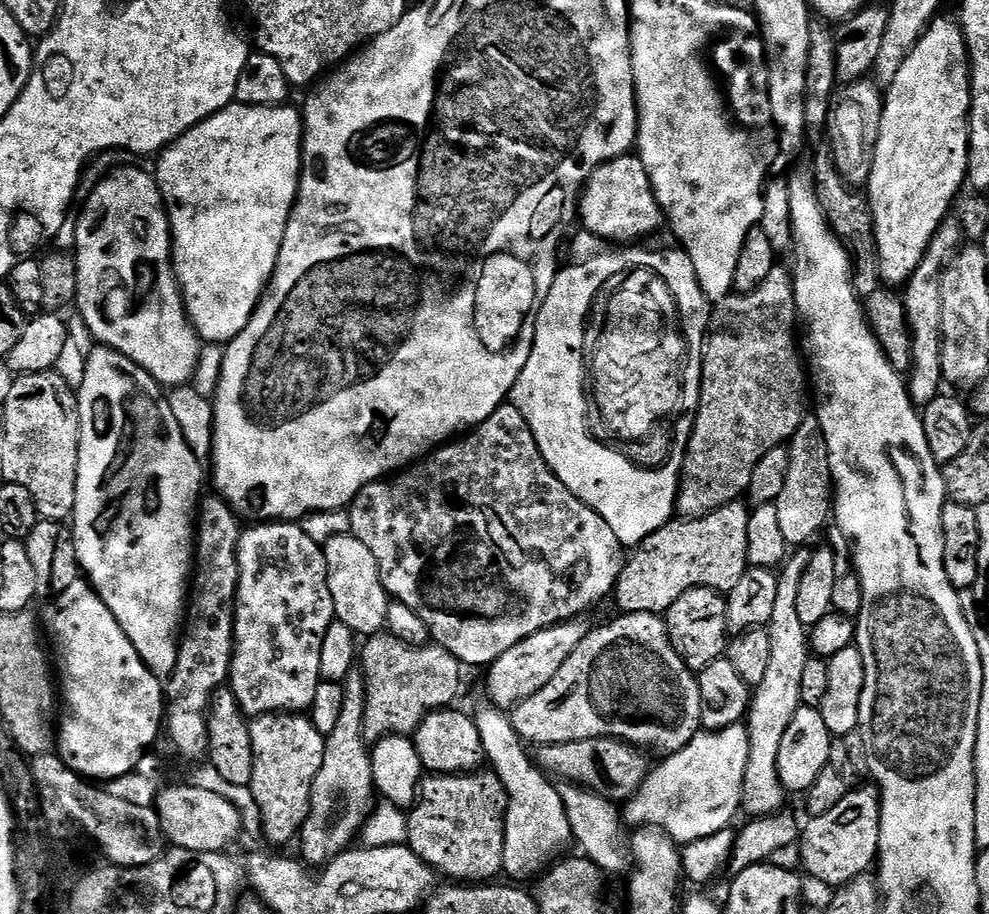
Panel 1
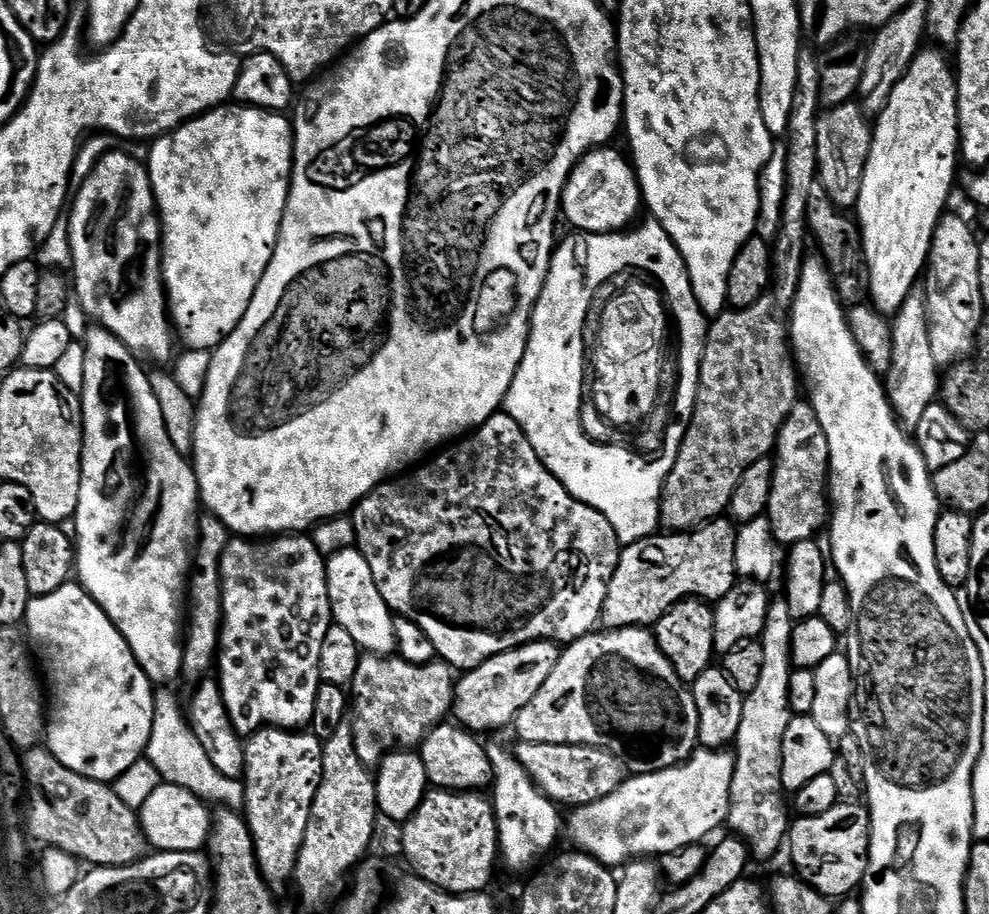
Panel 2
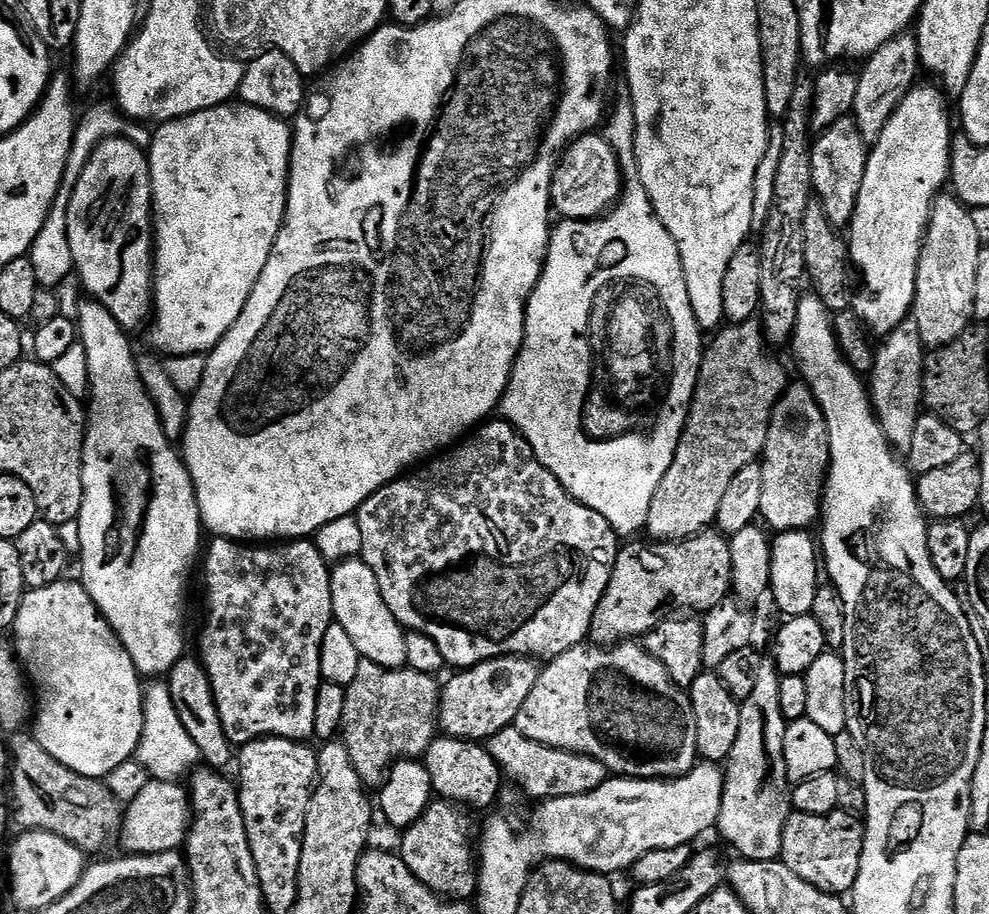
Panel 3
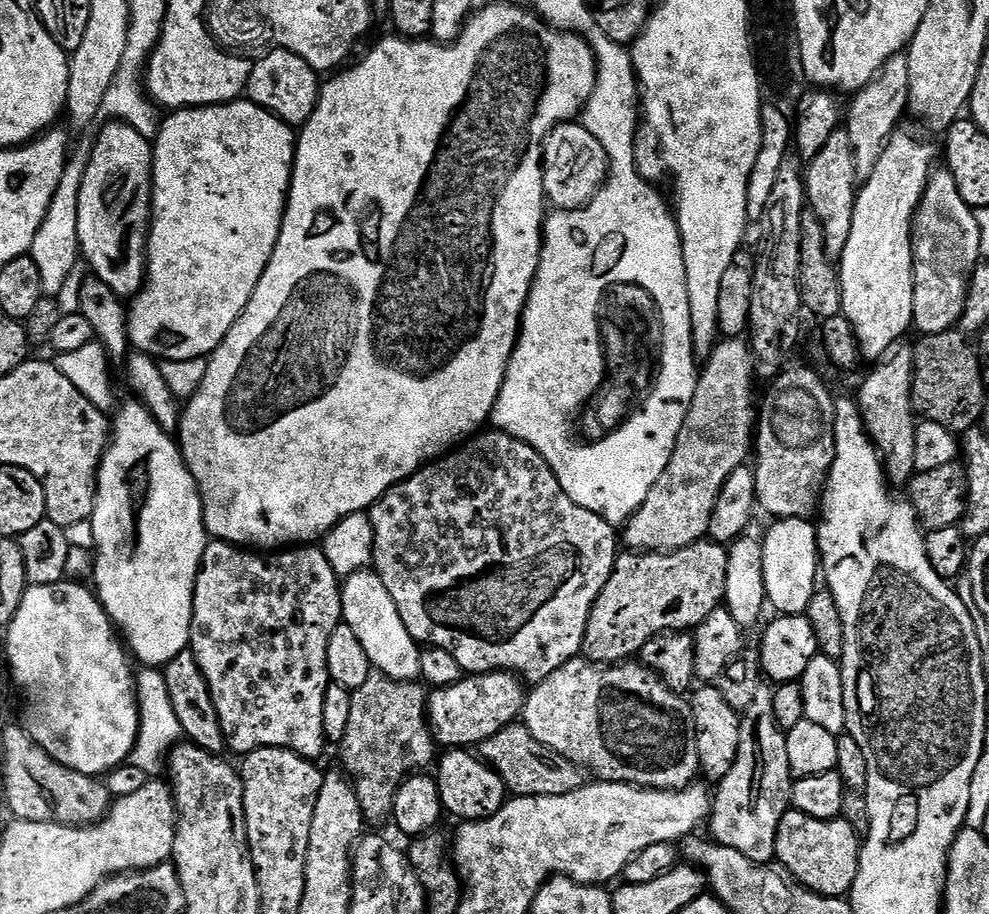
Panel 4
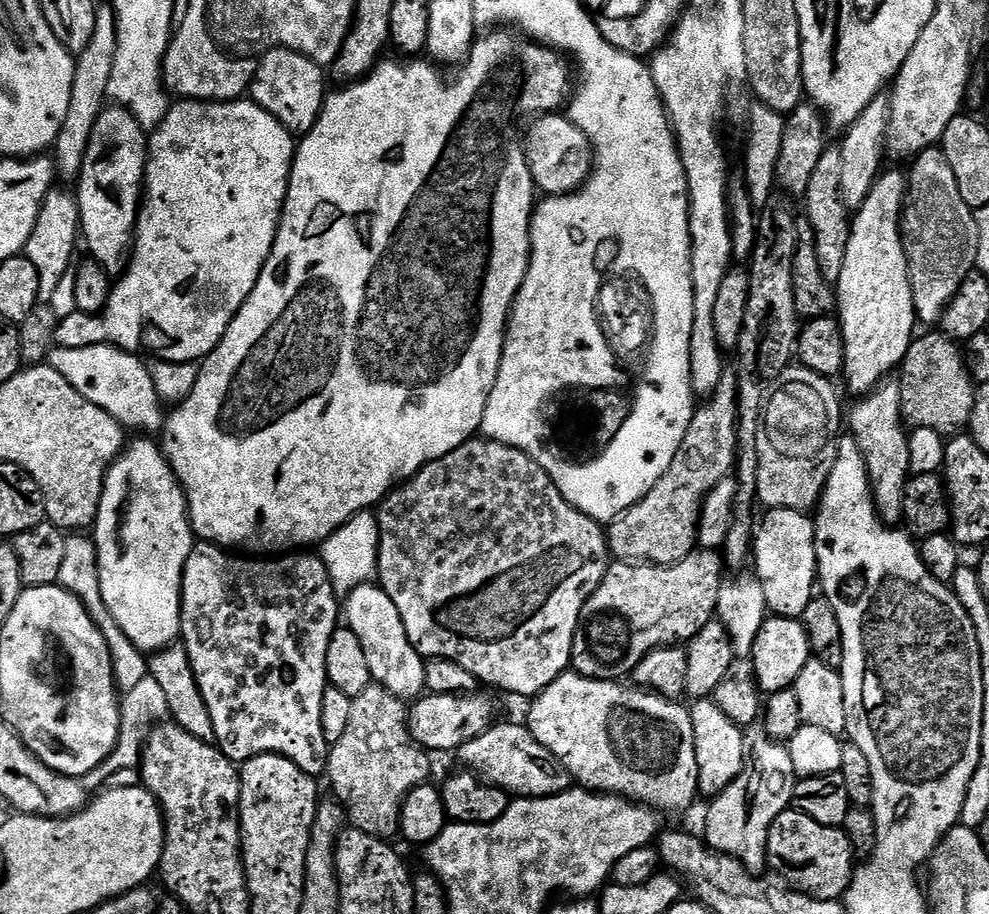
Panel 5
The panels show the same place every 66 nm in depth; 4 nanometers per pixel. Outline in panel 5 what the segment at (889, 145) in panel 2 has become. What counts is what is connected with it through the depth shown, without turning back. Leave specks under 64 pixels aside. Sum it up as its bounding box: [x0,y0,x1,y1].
[834,171,918,394]

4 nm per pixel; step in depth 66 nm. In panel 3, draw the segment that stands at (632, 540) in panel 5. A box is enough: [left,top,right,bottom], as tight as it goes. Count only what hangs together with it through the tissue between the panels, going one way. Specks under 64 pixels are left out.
[646,319,790,542]

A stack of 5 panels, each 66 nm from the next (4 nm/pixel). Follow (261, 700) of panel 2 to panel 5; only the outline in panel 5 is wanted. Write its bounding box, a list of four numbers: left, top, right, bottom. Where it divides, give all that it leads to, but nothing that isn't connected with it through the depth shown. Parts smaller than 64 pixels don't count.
[180,542,342,778]

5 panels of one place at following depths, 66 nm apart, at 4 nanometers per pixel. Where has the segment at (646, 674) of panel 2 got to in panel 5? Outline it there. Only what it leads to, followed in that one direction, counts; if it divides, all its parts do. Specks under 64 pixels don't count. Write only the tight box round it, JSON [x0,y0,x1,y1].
[526,670,700,814]

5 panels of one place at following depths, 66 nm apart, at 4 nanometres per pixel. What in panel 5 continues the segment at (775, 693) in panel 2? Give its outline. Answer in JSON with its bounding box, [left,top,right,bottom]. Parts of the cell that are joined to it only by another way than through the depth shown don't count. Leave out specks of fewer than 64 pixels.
[703,723,797,874]

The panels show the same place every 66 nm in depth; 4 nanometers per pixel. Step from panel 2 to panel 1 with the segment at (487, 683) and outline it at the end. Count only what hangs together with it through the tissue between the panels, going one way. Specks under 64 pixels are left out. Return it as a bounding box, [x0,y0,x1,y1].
[487,618,589,710]

